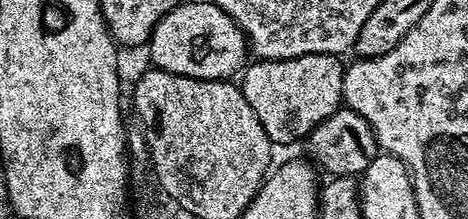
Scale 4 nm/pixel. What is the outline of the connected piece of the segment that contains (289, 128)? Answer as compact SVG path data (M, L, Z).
M308 54L270 62L253 60L244 67L239 78L241 95L255 108L270 142L281 147L308 139L315 127L342 109L345 66L341 61L335 54Z

